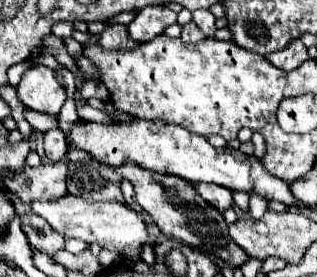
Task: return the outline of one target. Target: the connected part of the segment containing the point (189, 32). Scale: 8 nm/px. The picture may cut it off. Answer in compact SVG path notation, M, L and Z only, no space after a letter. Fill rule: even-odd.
M191 21L191 23L183 25L181 39L187 41L187 43L199 43L199 41L203 41L203 39L207 39L207 37L205 37L205 35L199 31L199 27L195 27L195 23Z

